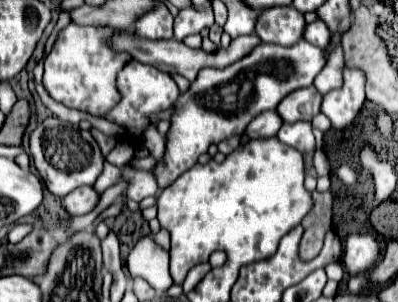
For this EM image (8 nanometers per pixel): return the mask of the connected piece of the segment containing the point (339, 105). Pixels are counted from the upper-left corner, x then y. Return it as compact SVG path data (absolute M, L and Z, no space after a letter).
M344 67L342 79L344 81L340 89L332 89L322 97L322 113L332 121L332 127L336 129L350 125L366 101L366 75L362 73L362 69Z

